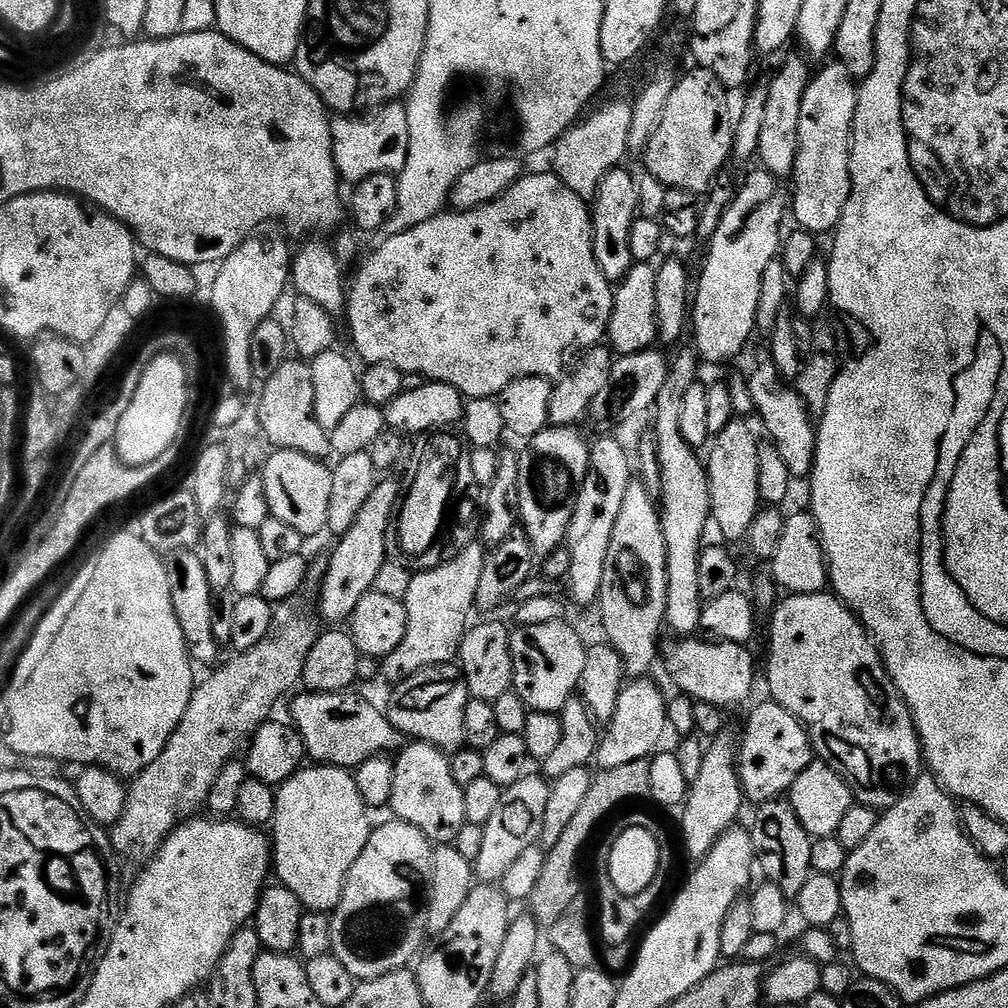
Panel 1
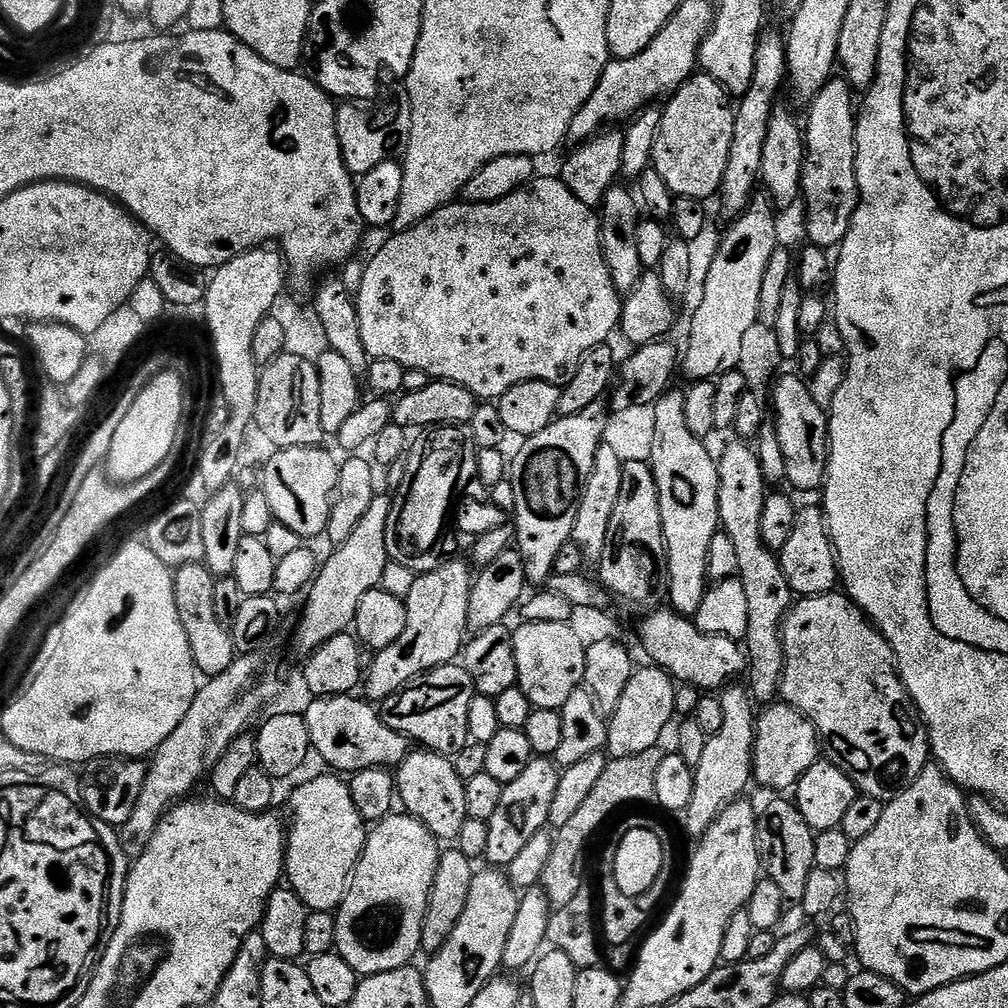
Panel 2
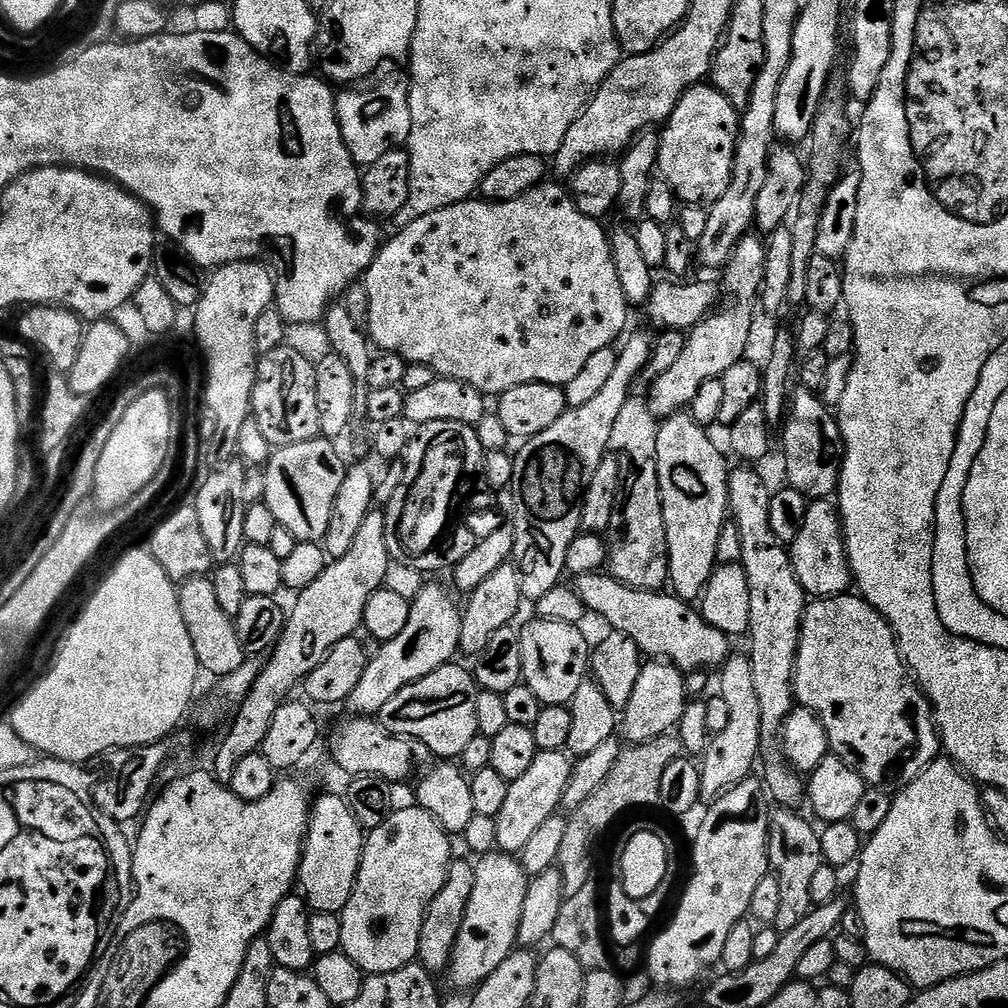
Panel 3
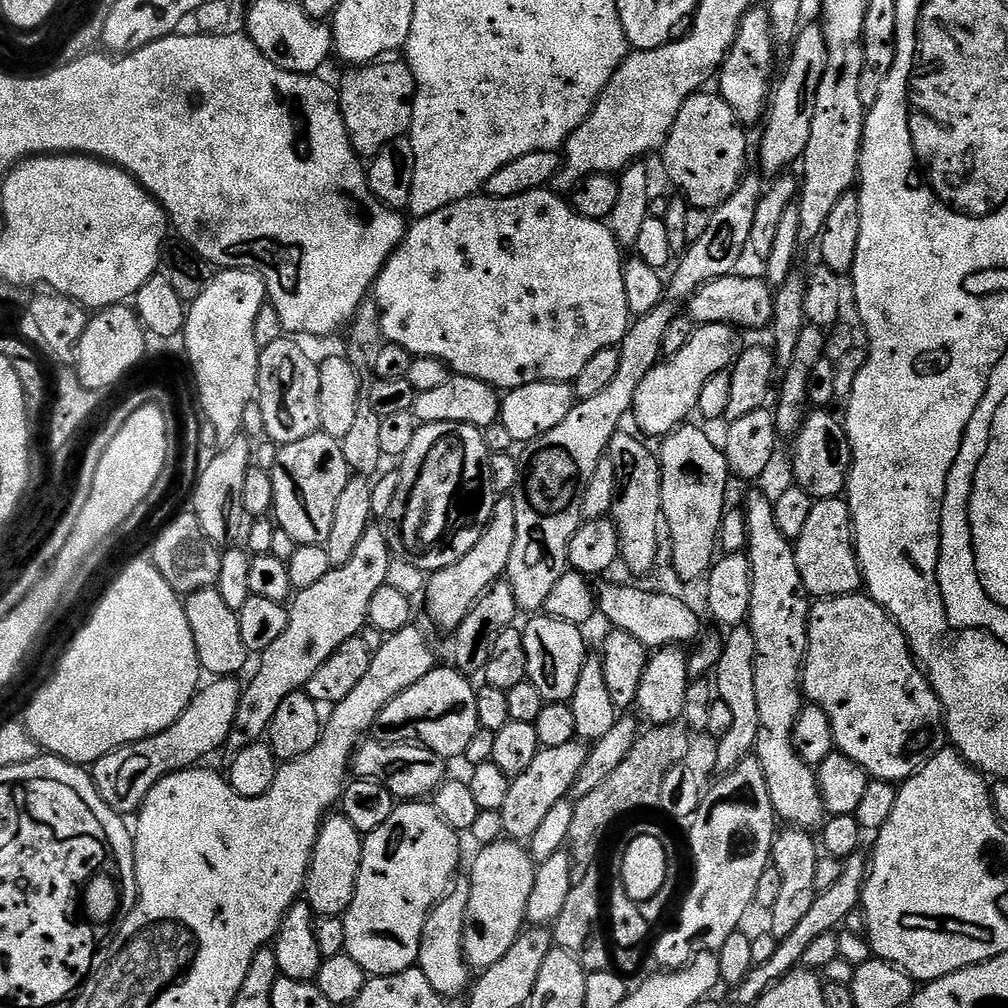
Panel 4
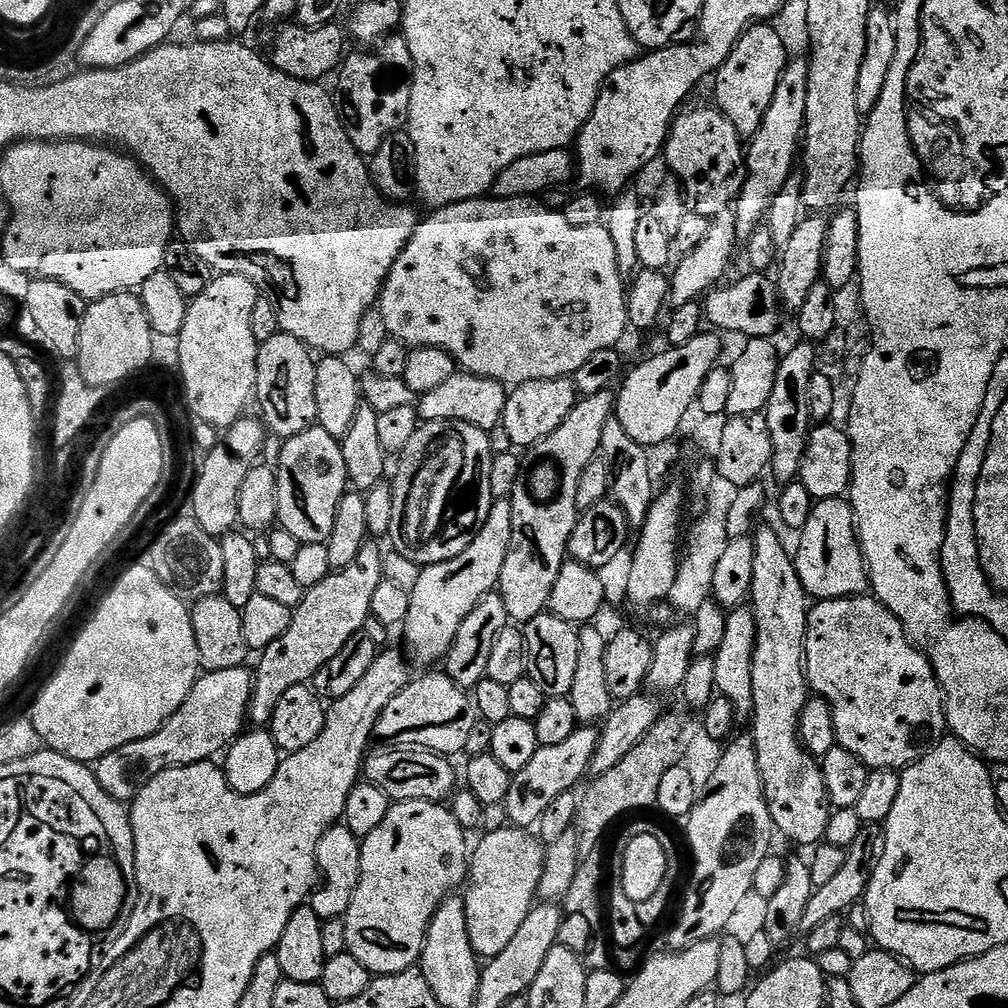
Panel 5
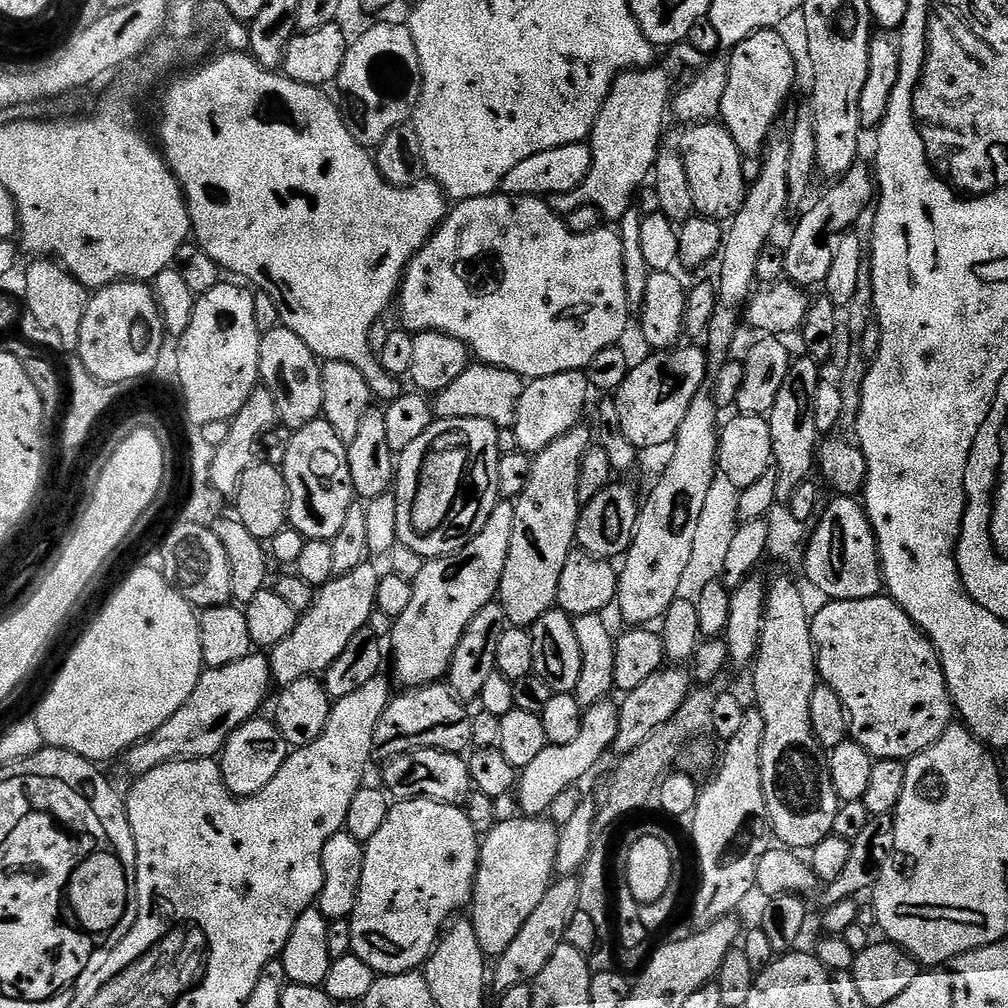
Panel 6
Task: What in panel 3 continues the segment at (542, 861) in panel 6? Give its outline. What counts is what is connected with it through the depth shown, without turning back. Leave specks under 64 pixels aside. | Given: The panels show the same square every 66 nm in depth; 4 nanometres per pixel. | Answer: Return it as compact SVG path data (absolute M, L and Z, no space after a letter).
M499 850L475 861L474 891L466 902L466 918L458 930L452 958L448 961L446 977L456 988L475 990L506 958L518 944L518 922L522 918L522 902L526 902L529 875L515 855Z

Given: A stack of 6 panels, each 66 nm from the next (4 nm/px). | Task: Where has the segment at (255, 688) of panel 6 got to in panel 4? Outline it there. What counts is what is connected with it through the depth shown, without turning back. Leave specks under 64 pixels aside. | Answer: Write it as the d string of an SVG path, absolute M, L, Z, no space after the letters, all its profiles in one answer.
M216 678L208 683L197 691L196 697L190 702L190 706L186 706L174 726L145 740L116 748L91 765L92 781L96 783L102 802L106 802L110 810L121 814L139 813L146 794L158 781L171 772L180 772L184 768L207 761L204 759L211 752L227 745L228 735L234 726L234 714L238 714L242 684L236 678Z

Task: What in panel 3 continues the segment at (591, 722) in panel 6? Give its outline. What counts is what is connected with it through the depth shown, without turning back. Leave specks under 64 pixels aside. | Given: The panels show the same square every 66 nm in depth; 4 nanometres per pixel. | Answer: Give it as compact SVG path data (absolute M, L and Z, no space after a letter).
M537 751L534 762L527 768L526 774L509 783L506 803L495 816L498 826L496 846L499 851L505 854L519 854L526 842L530 842L530 837L540 829L542 822L557 815L558 809L564 803L566 786L570 786L573 763L573 757L567 751Z

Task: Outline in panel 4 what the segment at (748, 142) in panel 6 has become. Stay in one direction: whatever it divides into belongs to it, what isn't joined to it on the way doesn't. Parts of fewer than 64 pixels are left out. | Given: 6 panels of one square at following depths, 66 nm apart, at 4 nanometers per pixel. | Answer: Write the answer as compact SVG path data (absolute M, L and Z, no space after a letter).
M764 6L752 8L740 19L736 40L732 43L732 49L728 51L724 65L718 73L718 95L726 101L730 110L734 110L736 117L745 126L756 123L759 125L765 115L766 105L770 100L768 79L772 76L772 52L774 53L774 45L768 9Z

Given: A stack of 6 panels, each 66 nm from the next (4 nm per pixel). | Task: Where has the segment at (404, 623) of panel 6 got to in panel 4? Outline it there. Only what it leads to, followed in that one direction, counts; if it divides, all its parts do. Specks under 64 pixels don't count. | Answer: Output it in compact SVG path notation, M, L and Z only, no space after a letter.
M504 494L497 499L492 519L484 525L478 542L474 542L474 550L454 562L454 566L446 566L427 577L428 616L438 627L456 629L476 605L480 595L507 573L510 553L514 551L514 534L518 534L518 518L514 515L511 495Z

